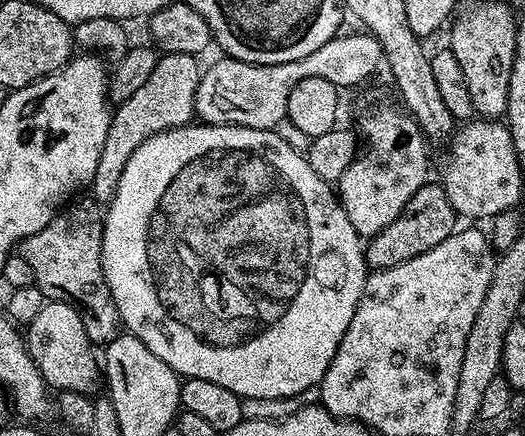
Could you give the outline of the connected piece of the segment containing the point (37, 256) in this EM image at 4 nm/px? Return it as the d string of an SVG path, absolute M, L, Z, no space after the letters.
M92 198L81 199L66 203L53 220L47 222L43 230L39 230L39 234L31 234L22 240L19 254L27 258L35 273L33 283L43 290L46 301L58 300L74 308L79 318L83 318L83 330L87 330L87 338L91 338L95 346L104 346L122 335L123 325L115 298L111 298L111 290L103 274L103 208Z

